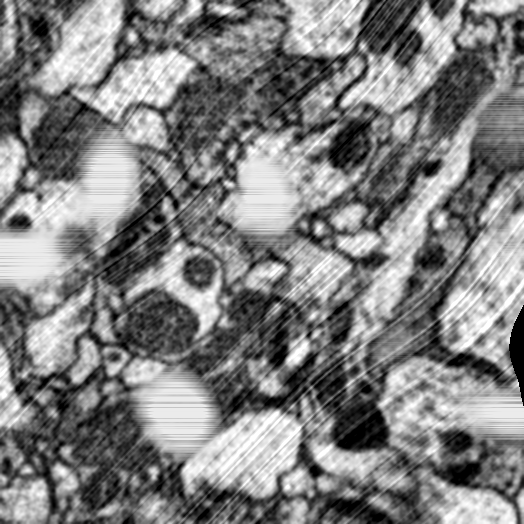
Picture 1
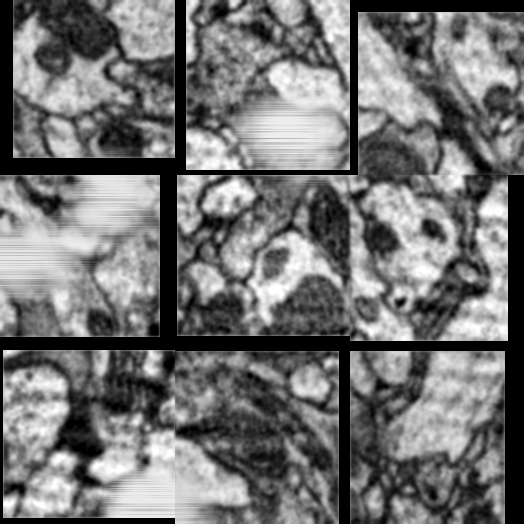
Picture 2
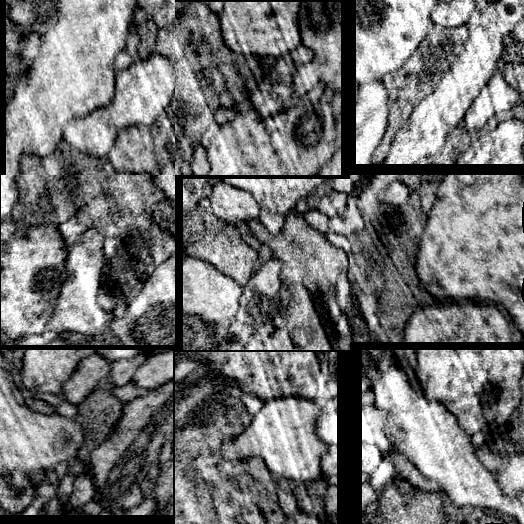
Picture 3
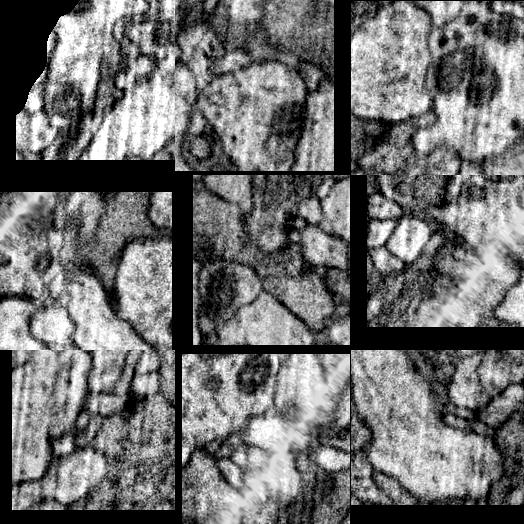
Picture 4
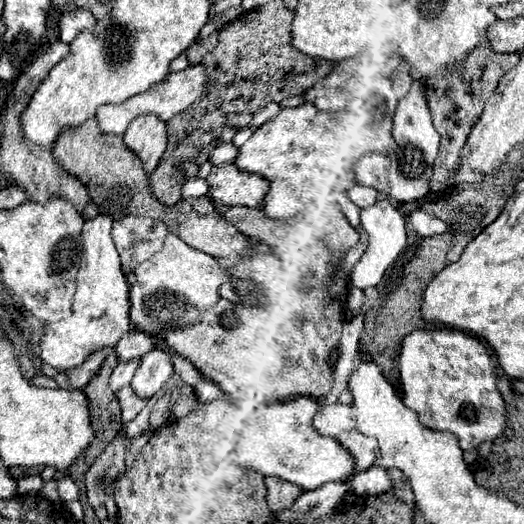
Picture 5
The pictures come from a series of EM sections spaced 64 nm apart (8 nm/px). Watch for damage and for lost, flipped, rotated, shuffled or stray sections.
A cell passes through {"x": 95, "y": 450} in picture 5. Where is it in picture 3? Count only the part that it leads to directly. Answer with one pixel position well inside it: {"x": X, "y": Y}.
{"x": 100, "y": 412}

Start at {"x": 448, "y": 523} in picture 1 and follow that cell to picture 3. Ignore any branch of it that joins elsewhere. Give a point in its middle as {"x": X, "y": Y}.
{"x": 515, "y": 474}

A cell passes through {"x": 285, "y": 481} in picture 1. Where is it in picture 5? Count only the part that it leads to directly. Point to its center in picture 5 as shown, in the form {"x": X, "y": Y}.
{"x": 366, "y": 448}

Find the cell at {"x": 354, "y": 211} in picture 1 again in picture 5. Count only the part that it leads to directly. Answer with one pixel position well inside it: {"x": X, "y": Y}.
{"x": 363, "y": 196}

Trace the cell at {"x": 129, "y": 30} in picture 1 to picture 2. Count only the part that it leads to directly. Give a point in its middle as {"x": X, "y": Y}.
{"x": 326, "y": 61}

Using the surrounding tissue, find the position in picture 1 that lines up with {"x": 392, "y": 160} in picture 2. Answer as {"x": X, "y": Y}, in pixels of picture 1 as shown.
{"x": 73, "y": 139}

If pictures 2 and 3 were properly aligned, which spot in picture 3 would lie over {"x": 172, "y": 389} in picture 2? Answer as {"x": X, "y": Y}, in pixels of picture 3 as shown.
{"x": 297, "y": 360}

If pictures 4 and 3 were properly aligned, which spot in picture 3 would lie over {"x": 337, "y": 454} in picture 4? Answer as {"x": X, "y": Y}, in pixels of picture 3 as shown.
{"x": 391, "y": 191}

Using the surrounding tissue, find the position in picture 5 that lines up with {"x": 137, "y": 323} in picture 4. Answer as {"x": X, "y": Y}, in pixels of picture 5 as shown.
{"x": 428, "y": 412}

